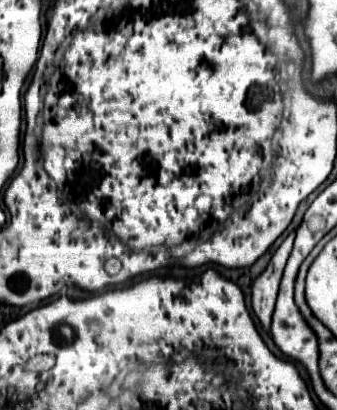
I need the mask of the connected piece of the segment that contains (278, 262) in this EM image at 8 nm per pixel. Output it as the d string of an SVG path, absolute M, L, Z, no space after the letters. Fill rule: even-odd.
M291 232L281 242L281 246L275 250L271 262L255 278L253 288L251 288L251 308L253 308L255 316L259 318L259 322L261 322L261 326L263 326L265 332L269 332L271 314L273 314L275 300L277 300L277 292L279 292L279 282L281 282L283 268L287 264L287 258L291 254L291 248L293 248L293 240L295 240L295 232Z

